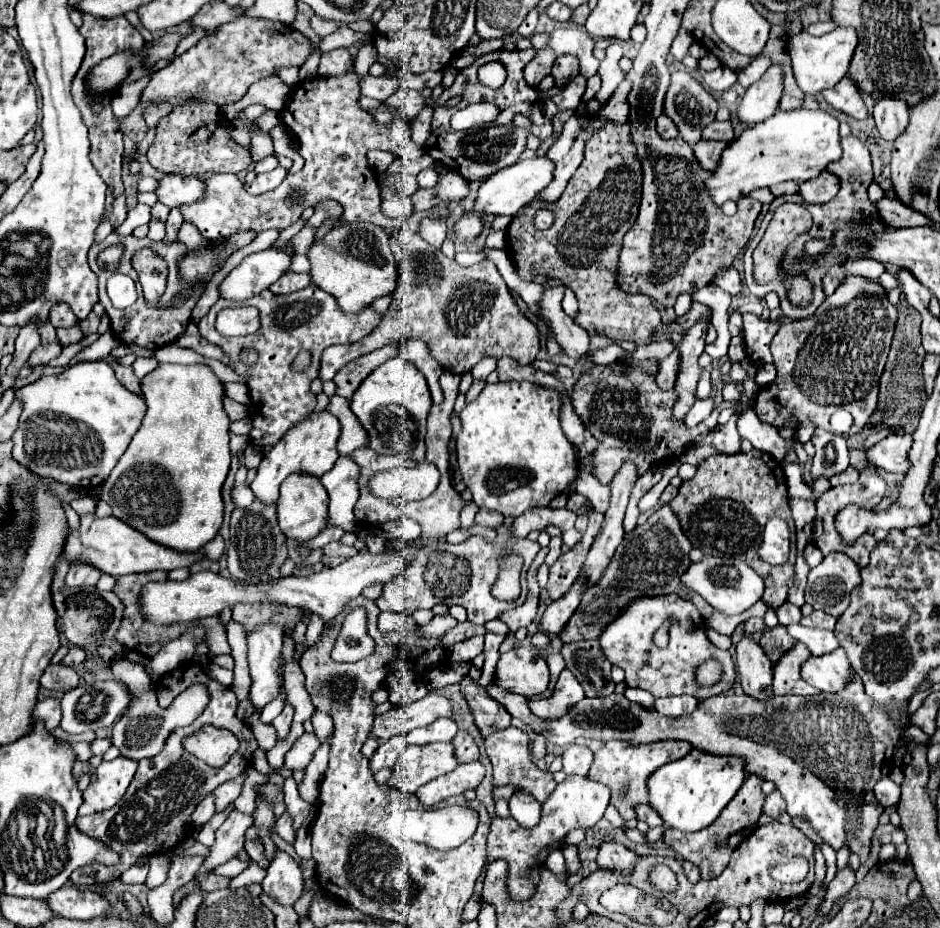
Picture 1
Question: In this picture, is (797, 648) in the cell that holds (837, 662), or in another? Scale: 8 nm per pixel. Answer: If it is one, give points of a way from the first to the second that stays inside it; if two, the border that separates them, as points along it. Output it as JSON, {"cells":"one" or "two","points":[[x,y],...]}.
{"cells":"two","points":[[810,655],[801,666],[801,678],[820,692]]}

